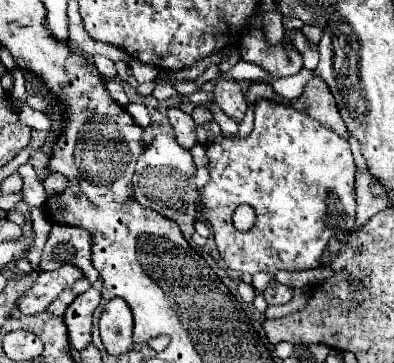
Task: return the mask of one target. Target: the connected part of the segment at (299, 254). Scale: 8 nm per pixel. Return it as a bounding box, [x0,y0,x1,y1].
[200,99,356,273]

